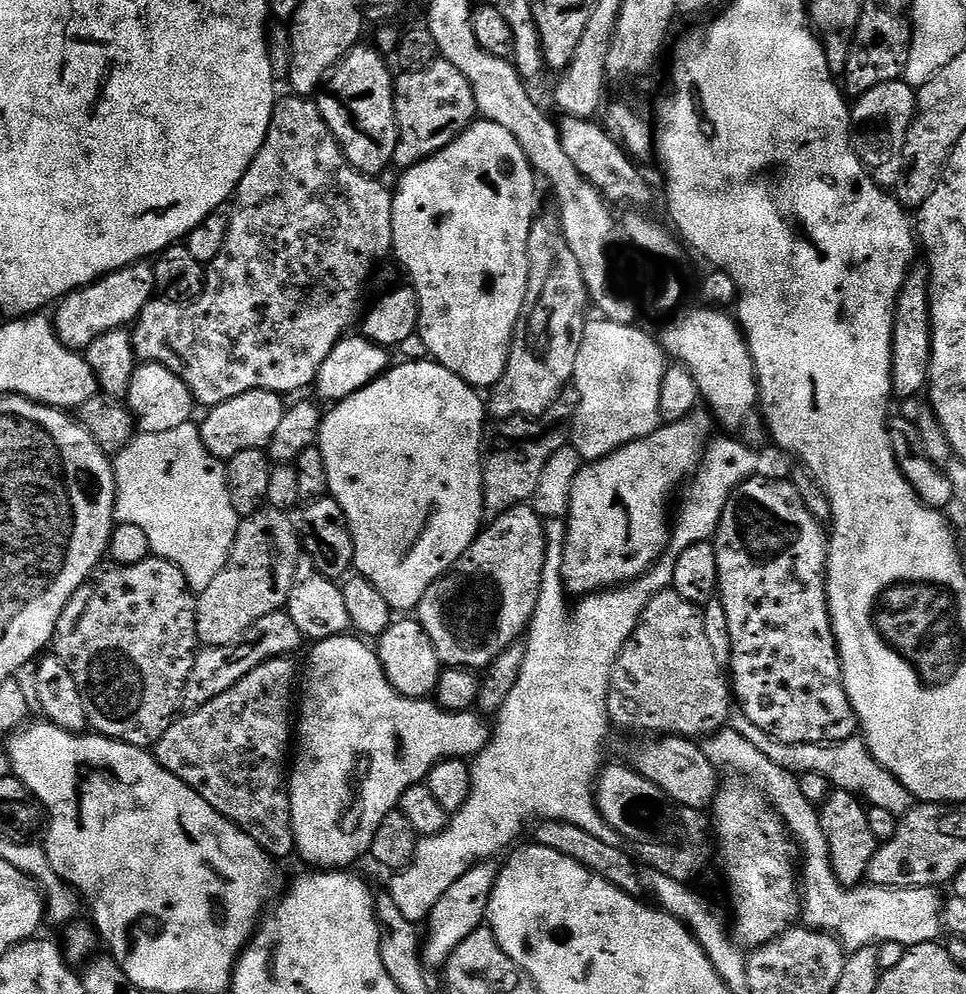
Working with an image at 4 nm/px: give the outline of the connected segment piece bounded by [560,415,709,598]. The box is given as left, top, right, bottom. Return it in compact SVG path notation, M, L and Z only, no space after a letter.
M690 415L673 424L664 424L646 438L630 442L618 451L581 467L580 473L574 478L566 517L568 541L564 544L560 571L565 592L576 598L583 598L594 592L631 584L664 555L670 539L668 496L674 495L676 487L693 475L706 448L704 439L708 436L709 417L699 416Z

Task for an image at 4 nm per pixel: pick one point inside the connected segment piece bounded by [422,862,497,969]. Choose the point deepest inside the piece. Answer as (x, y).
(464, 908)

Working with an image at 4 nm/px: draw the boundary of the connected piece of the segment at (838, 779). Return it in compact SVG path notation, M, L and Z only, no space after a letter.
M739 710L731 711L726 722L729 728L736 730L742 738L753 743L766 758L770 759L770 762L777 763L781 768L790 770L796 775L822 774L835 789L854 793L867 805L888 810L897 816L904 815L909 809L915 807L915 797L873 758L872 752L867 748L861 735L851 736L838 744L786 743L759 729L754 722L750 722L750 718L744 712Z

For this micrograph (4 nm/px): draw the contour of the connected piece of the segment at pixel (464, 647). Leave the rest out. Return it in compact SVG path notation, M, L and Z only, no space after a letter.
M521 506L503 512L491 523L489 529L487 527L476 537L460 564L432 584L416 609L416 619L426 630L426 634L430 635L435 653L445 667L473 670L487 668L498 654L525 635L532 622L544 573L545 521L536 513L535 508Z

